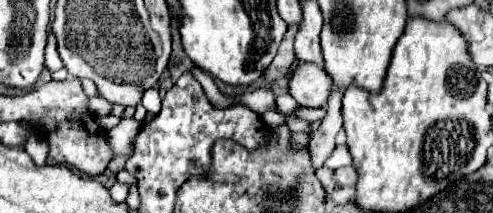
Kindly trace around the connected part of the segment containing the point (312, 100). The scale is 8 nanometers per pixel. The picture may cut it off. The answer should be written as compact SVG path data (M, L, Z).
M315 63L297 65L289 79L289 95L303 107L321 107L331 93L331 81L323 67Z

